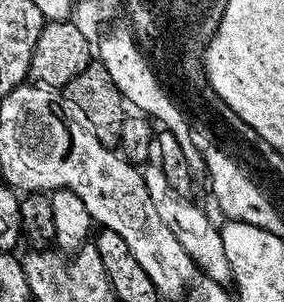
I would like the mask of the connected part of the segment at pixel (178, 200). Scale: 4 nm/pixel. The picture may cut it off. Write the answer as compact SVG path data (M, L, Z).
M149 163L144 166L147 192L151 195L152 204L159 211L159 216L167 223L175 238L179 239L183 251L187 253L197 265L202 274L207 275L208 280L223 286L228 286L233 280L232 269L227 263L227 257L223 251L223 239L221 230L217 225L209 222L209 217L196 205L196 200L179 195L175 187L167 181L167 175L163 175L160 164Z

